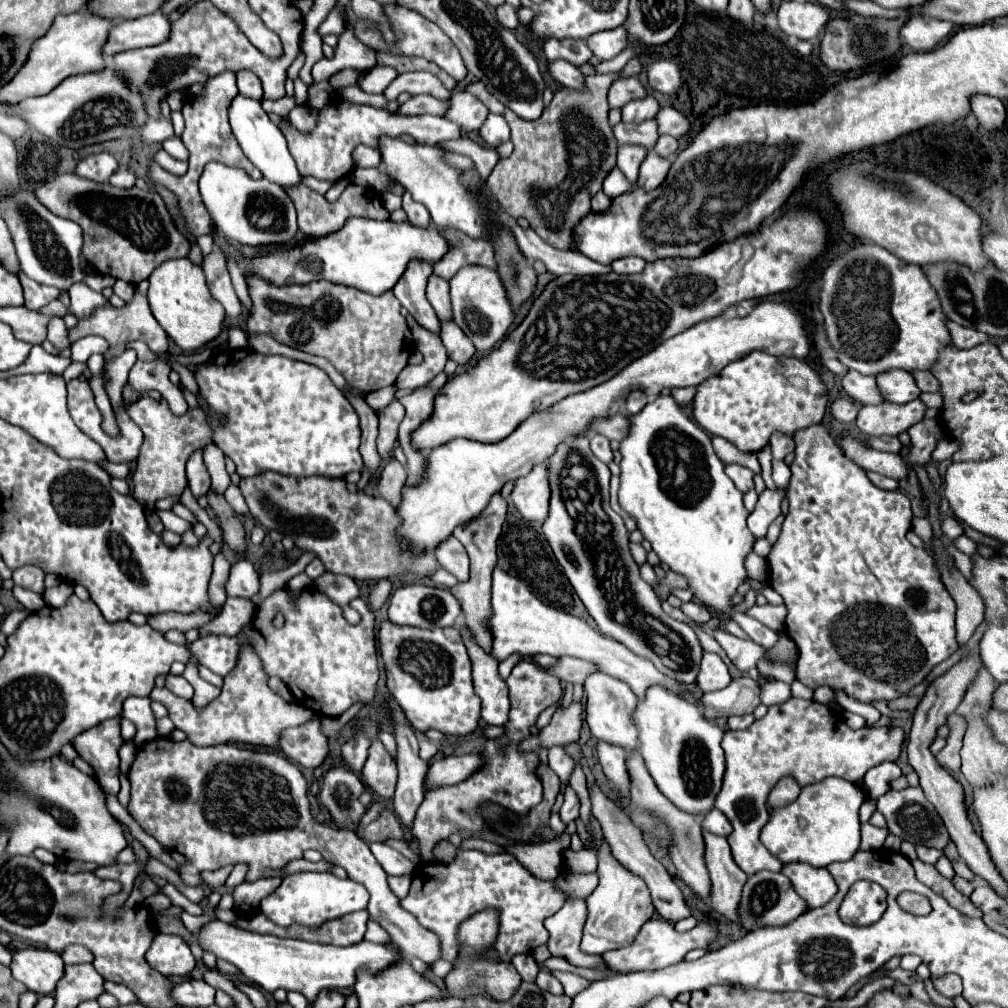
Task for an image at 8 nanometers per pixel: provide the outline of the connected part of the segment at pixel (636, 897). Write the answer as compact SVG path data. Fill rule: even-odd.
M605 842L599 844L597 858L599 858L599 866L597 866L599 886L585 900L589 916L587 916L585 930L583 930L581 950L585 954L599 954L601 956L607 950L615 950L615 948L623 948L623 946L631 944L631 940L635 938L635 932L639 932L639 928L647 920L653 918L655 906L651 902L651 894L649 894L645 880L641 876L633 874L629 868L625 868L611 854L611 848Z

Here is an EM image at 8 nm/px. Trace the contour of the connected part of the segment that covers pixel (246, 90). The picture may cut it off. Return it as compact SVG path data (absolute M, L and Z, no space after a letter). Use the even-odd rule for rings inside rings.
M249 70L237 72L237 88L239 88L239 94L243 94L247 98L261 100L261 96L263 96L263 88L259 84L259 78Z

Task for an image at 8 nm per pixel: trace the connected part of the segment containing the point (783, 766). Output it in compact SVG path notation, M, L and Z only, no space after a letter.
M793 696L783 704L771 706L769 712L749 728L725 732L721 746L725 750L727 768L715 808L719 808L733 826L727 840L737 866L747 876L753 876L759 870L781 870L783 864L767 852L759 834L769 816L765 808L767 796L783 776L793 776L801 786L815 784L829 776L855 782L863 778L869 768L881 762L895 762L901 754L903 742L905 732L899 726L869 726L853 730L835 710L815 700Z

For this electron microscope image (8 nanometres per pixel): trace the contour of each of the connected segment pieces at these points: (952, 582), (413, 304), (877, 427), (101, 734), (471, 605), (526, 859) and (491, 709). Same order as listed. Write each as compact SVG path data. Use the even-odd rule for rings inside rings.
M953 568L951 572L943 572L943 582L957 600L957 642L959 646L965 646L975 628L983 622L985 604L979 598L979 592L969 586L969 582L959 574L957 568Z
M413 258L395 284L393 292L401 306L425 328L431 328L435 334L439 334L439 318L435 316L435 310L431 308L429 300L425 298L425 284L429 274L433 272L433 264L427 260Z
M913 400L907 404L877 404L863 406L857 416L857 428L869 436L899 436L907 432L913 424L925 418L927 406L923 400Z
M121 716L105 720L95 728L89 728L73 738L77 754L93 768L97 782L107 794L119 794L119 748L121 738Z
M497 492L497 494L493 494L489 506L475 520L469 520L467 524L463 524L461 532L453 532L453 536L465 546L465 550L467 550L467 554L471 558L471 578L467 582L463 582L463 584L453 586L451 592L455 592L457 600L461 602L465 624L471 626L471 630L477 636L475 640L485 648L485 652L487 652L489 636L487 636L487 628L483 628L483 616L487 616L487 612L491 612L491 606L489 606L491 574L493 574L493 568L497 564L497 538L501 534L501 526L505 522L505 514L507 514L507 502L501 496L501 492Z
M569 824L563 836L535 844L535 846L507 846L507 852L515 854L523 864L531 868L541 878L557 878L561 874L561 850L569 848L571 834L575 832L575 826Z
M461 626L467 652L473 662L473 686L475 694L481 698L481 718L485 724L503 726L509 718L509 698L507 684L497 674L497 660L487 656L471 638L471 632Z

